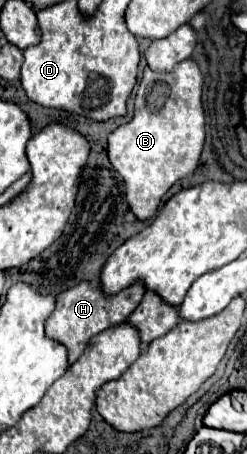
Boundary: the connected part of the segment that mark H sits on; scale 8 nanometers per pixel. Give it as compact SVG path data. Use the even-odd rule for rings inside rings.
M90 281L78 283L58 295L56 309L46 321L46 335L52 339L58 339L62 345L66 345L66 349L70 353L70 365L72 365L84 353L90 337L104 331L110 325L118 325L118 323L126 321L130 317L130 313L142 301L144 293L146 293L146 287L142 281L132 283L130 287L126 287L124 291L116 293L116 295L106 295L100 285L94 287Z

